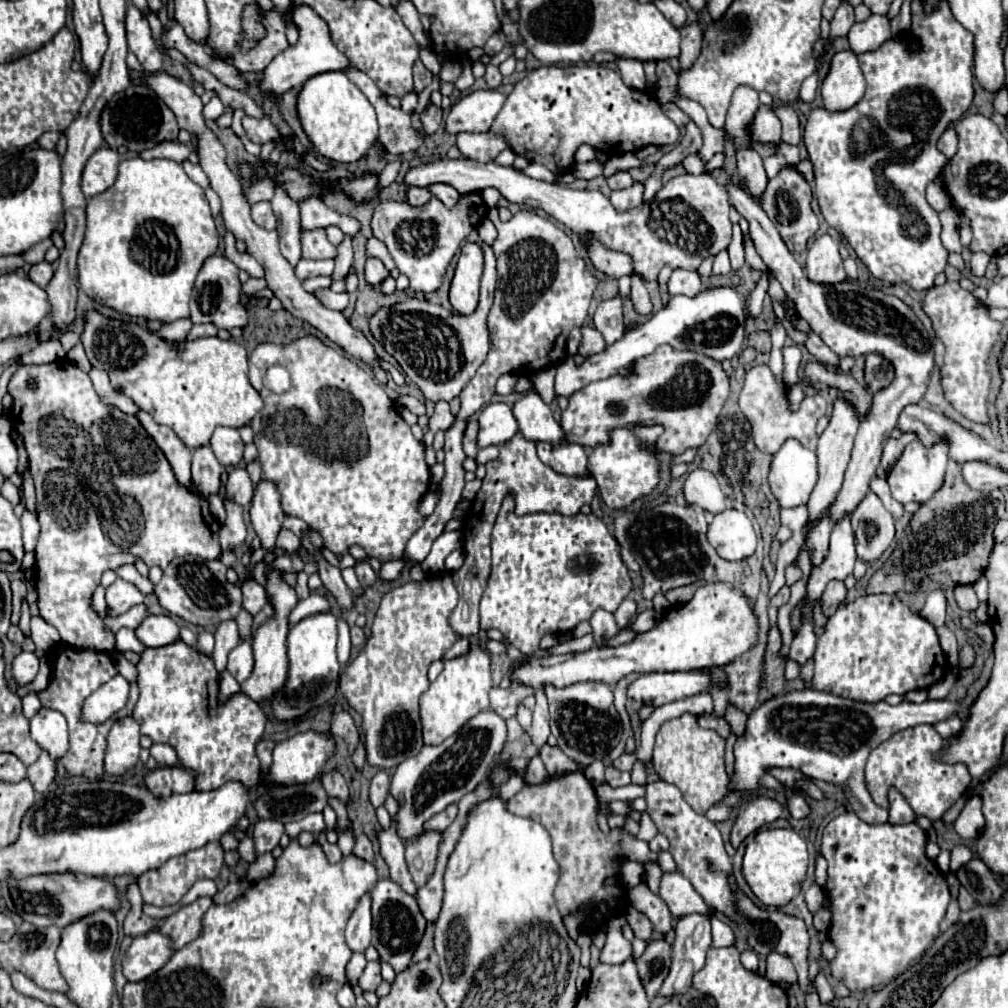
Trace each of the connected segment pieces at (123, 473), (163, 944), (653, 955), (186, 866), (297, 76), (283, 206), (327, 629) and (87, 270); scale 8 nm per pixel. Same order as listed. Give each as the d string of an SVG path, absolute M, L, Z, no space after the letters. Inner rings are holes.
M61 358L57 362L51 362L49 366L19 366L17 404L11 406L9 420L13 428L23 436L29 454L29 470L37 488L37 512L41 524L41 536L35 548L39 614L59 630L65 644L73 648L95 648L99 652L111 652L115 648L115 634L105 628L103 618L99 618L91 606L91 596L101 582L101 574L105 570L119 568L121 564L133 564L139 556L147 566L159 568L165 568L173 558L187 554L217 560L221 558L221 526L211 516L209 502L205 498L177 484L167 458L157 448L153 438L145 432L145 428L137 422L137 418L123 414L113 404L105 404L95 392L89 374L79 370L69 358ZM31 376L35 376L39 386L35 392L27 388L27 380ZM97 476L109 476L109 484L117 488L117 496L133 496L133 504L137 504L137 512L141 512L141 520L137 520L137 536L113 542L109 532L103 530L105 524L101 524L101 488L97 488Z
M149 932L133 938L133 944L123 956L123 974L129 982L139 982L171 958L173 950L169 948L169 938L161 932Z
M663 938L649 942L643 956L637 960L637 972L649 1000L657 996L665 976L669 974L669 964L671 964L671 946Z
M209 842L205 844L205 848L197 848L191 850L183 856L175 856L173 860L167 860L161 868L149 870L145 874L141 874L137 878L139 890L143 894L143 902L145 904L153 904L153 906L173 906L177 904L183 894L201 878L217 878L219 870L223 866L223 848L219 842Z
M307 6L295 8L293 10L293 18L295 18L295 24L299 26L299 42L295 46L289 46L285 52L277 54L269 62L269 66L261 72L259 90L263 92L265 98L283 96L287 90L291 90L295 86L301 86L305 80L309 80L315 74L349 68L349 60L333 46L325 22L311 8L307 8Z
M275 188L271 206L277 216L277 234L279 234L281 254L295 266L301 260L299 206L283 188Z
M321 612L315 616L307 616L299 624L291 626L287 636L287 658L287 682L281 690L267 698L271 704L271 714L277 720L297 720L305 716L309 710L319 708L333 698L339 680L337 618L329 612Z
M127 158L119 164L119 176L117 176L115 184L111 188L107 188L103 194L87 198L87 232L85 232L83 246L79 250L79 284L89 298L97 298L103 306L113 308L115 312L129 314L129 316L135 316L135 318L159 320L163 324L169 324L169 322L175 322L179 318L189 318L189 298L191 298L193 282L197 278L197 272L201 270L201 264L217 252L217 246L219 246L219 232L217 232L217 226L215 226L215 218L211 214L209 202L205 198L205 192L199 184L195 184L185 174L181 164L177 164L173 160L159 160L159 158L155 158L155 160Z

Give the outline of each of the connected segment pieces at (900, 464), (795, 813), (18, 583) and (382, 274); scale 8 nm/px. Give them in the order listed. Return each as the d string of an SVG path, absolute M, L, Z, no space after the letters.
M913 440L905 446L901 458L897 460L897 464L893 466L891 474L887 476L887 482L891 486L891 494L895 500L899 500L901 504L907 502L927 502L941 486L943 486L943 476L945 476L945 468L947 468L947 442L937 442L933 448L925 448L919 440Z
M791 796L787 802L787 808L793 818L803 818L809 814L809 804L801 796Z
M13 580L11 582L11 590L13 590L13 616L11 616L11 622L13 624L19 624L19 616L21 616L21 604L27 596L27 586L25 586L25 580Z
M367 258L365 262L365 280L369 284L379 284L387 278L387 268L383 266L383 262L379 258Z

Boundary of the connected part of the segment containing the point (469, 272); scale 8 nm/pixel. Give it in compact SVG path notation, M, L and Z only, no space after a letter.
M465 244L455 268L449 290L451 306L459 314L473 314L479 302L479 280L483 274L483 250L477 244Z

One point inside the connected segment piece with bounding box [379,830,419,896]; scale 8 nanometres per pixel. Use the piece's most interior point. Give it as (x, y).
(392, 848)

